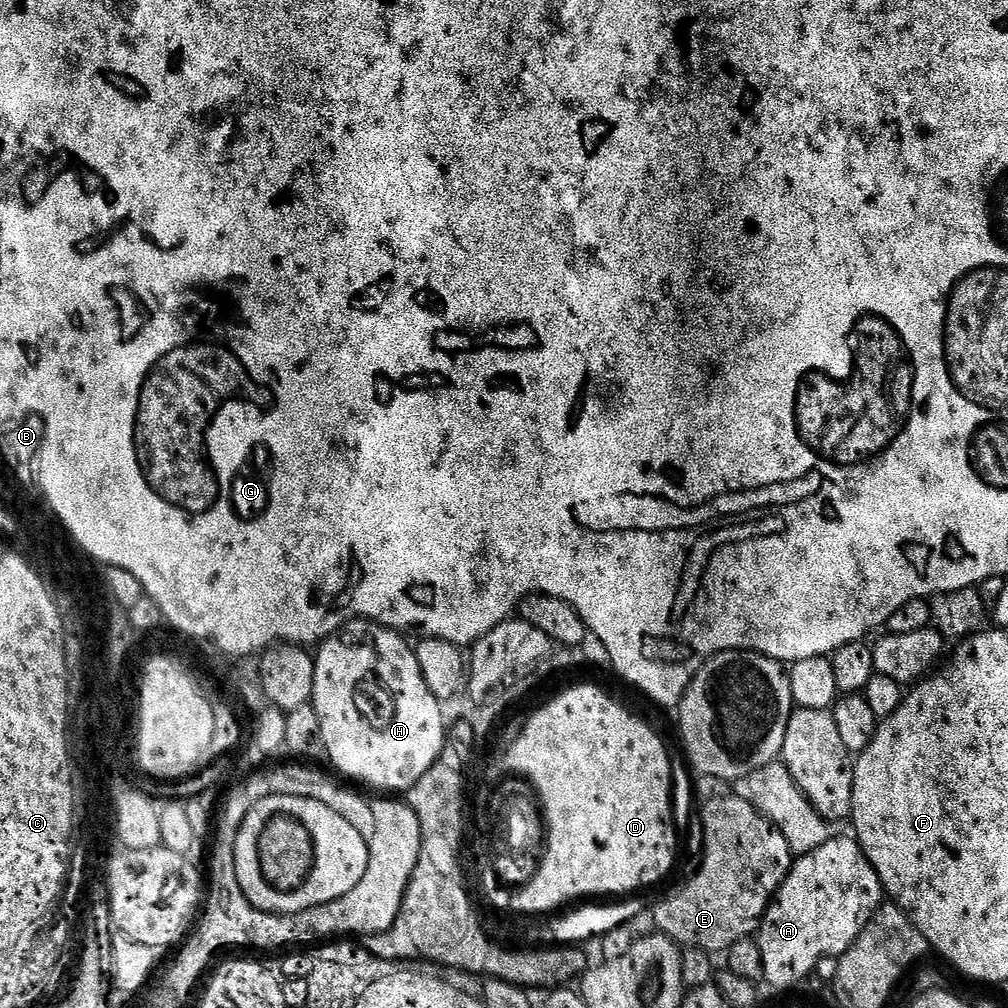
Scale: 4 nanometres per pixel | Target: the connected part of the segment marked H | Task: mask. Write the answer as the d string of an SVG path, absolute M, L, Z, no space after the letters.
M352 624L352 628L344 628L333 632L327 640L323 641L315 649L314 659L314 686L312 687L312 699L310 701L312 709L318 714L318 722L322 726L322 742L327 759L332 759L332 764L344 776L349 776L352 780L357 780L360 784L369 784L372 788L377 788L380 794L404 794L415 786L424 774L439 758L444 743L440 741L440 728L446 724L446 716L436 716L436 707L441 705L441 701L436 699L434 694L426 686L422 678L422 670L418 666L418 658L411 643L407 643L401 633L393 632L390 628L384 630L380 628L368 628L368 624Z

